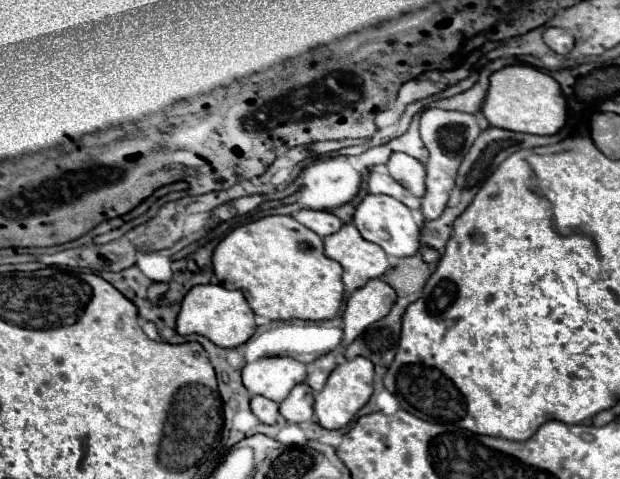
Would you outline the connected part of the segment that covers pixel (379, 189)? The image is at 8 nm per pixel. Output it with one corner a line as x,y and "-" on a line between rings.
371,173
369,175
369,193
385,193
399,199
409,209
419,209
421,201
411,195
401,183
397,183
389,173

